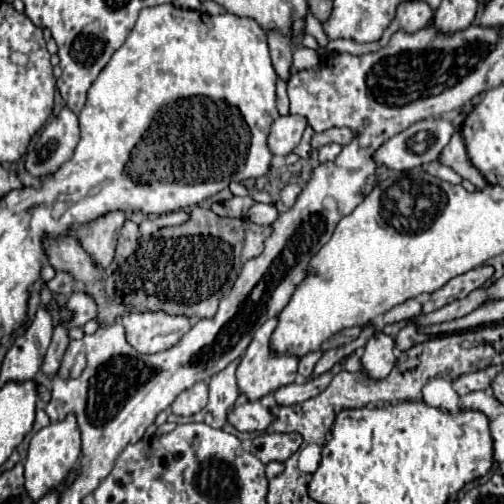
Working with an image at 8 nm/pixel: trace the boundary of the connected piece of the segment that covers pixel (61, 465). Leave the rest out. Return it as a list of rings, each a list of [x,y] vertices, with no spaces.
[[[68,413],[66,419],[60,421],[60,423],[50,423],[48,427],[40,429],[30,441],[28,457],[26,457],[26,463],[24,463],[26,489],[28,489],[28,495],[32,497],[32,501],[38,501],[44,493],[48,493],[56,485],[60,485],[64,481],[66,473],[78,465],[80,455],[82,455],[80,427],[78,427],[74,413]]]

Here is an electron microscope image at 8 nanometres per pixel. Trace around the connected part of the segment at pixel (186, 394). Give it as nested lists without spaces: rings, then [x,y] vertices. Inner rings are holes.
[[[198,381],[194,387],[182,391],[176,401],[170,405],[170,411],[174,415],[194,415],[198,411],[202,411],[208,403],[208,383],[206,381]]]

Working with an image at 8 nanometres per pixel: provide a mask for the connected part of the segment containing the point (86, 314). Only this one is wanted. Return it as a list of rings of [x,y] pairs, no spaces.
[[[84,291],[72,293],[72,297],[68,299],[66,307],[74,311],[74,319],[70,321],[70,327],[82,327],[88,321],[95,319],[98,314],[96,301],[88,293],[84,293]]]

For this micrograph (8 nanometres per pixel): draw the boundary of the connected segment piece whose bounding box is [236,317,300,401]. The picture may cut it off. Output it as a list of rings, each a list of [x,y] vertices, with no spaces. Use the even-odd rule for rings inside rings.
[[[272,317],[272,319],[268,319],[268,321],[254,333],[254,339],[252,339],[252,343],[248,345],[246,353],[242,355],[242,363],[240,363],[238,371],[236,371],[238,389],[240,389],[240,393],[246,393],[246,395],[248,395],[248,401],[256,401],[256,399],[264,397],[266,393],[272,393],[272,391],[276,391],[278,387],[284,387],[284,385],[296,381],[300,359],[294,357],[294,355],[278,355],[278,353],[274,353],[272,347],[270,347],[270,339],[272,339],[272,333],[274,333],[276,325],[278,325],[278,317]]]

